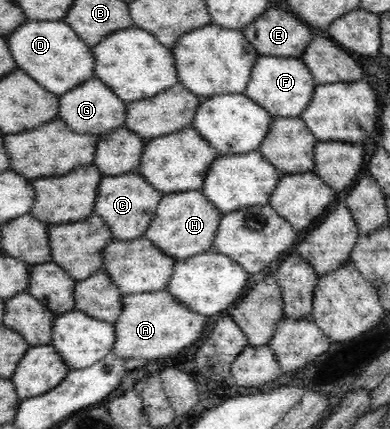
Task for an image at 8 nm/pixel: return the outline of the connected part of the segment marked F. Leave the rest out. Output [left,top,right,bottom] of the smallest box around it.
[243,56,316,117]

